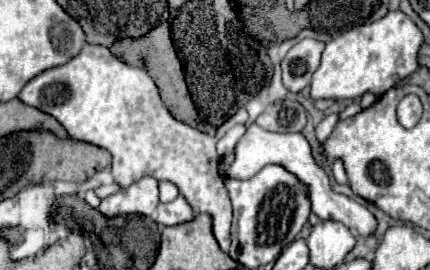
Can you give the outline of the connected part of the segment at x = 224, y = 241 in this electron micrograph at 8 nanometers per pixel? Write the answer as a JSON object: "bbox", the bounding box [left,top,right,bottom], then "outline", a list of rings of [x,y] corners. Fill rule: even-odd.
{"bbox":[18,45,248,251],"outline":[[[84,45],[68,63],[36,75],[26,83],[18,99],[56,117],[70,137],[110,151],[112,175],[120,187],[128,187],[146,175],[178,185],[180,195],[186,197],[196,213],[212,215],[214,237],[220,247],[228,251],[232,203],[224,177],[218,173],[220,157],[216,153],[216,143],[232,125],[248,121],[246,109],[238,109],[238,113],[224,121],[218,133],[210,137],[208,133],[176,121],[168,113],[148,71],[116,59],[110,49],[102,45]]]}

